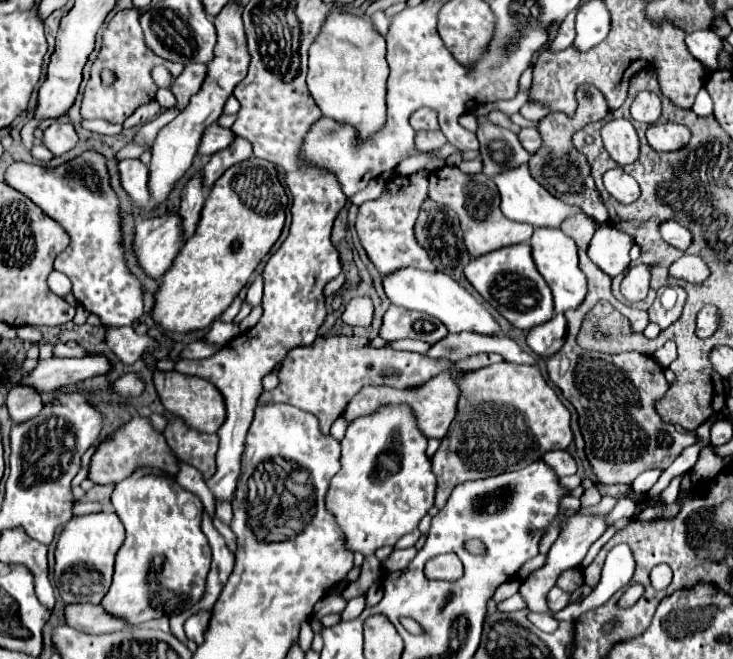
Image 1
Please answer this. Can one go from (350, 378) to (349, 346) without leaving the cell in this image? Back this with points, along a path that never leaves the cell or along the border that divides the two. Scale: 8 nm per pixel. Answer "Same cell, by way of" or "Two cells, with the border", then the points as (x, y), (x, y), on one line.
Same cell, by way of (345, 360)

